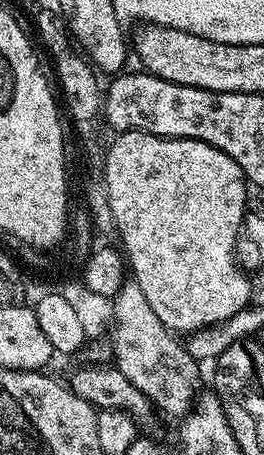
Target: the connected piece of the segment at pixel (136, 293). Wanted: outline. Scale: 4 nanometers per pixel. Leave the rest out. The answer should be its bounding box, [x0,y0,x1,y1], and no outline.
[108,280,200,420]

